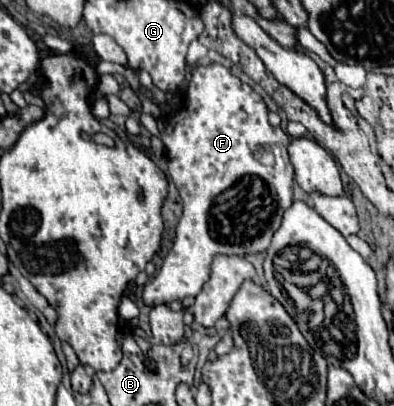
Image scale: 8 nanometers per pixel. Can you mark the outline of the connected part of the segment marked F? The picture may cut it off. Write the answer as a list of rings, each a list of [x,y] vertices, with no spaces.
[[[198,65],[186,89],[186,109],[168,131],[160,133],[168,155],[168,173],[182,197],[184,213],[176,227],[176,237],[166,255],[160,273],[146,283],[144,305],[168,305],[176,299],[194,297],[208,279],[214,255],[252,255],[264,253],[274,231],[280,227],[282,213],[292,203],[294,167],[288,157],[290,135],[282,127],[268,123],[268,107],[264,99],[222,65]]]

